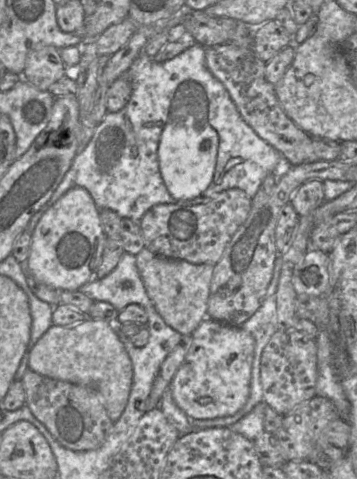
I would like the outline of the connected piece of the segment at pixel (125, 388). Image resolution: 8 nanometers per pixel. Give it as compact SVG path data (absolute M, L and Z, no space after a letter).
M86 317L72 325L52 324L31 349L28 367L49 378L94 388L113 422L121 417L128 403L132 362L113 326L105 320Z

